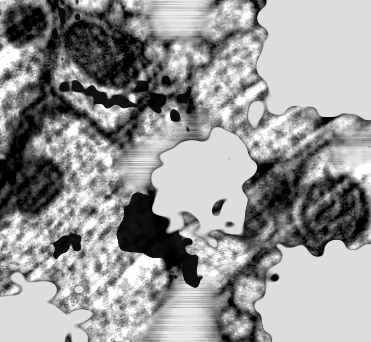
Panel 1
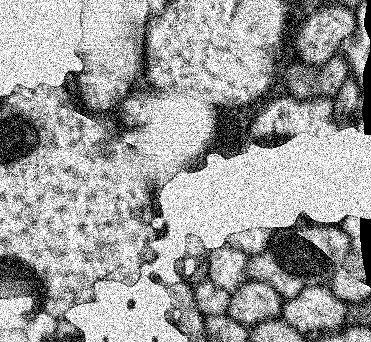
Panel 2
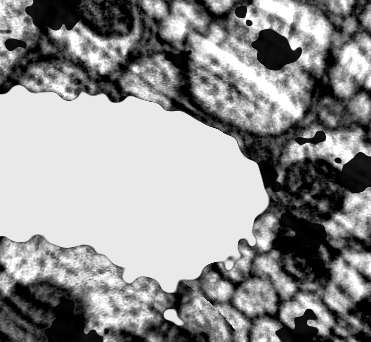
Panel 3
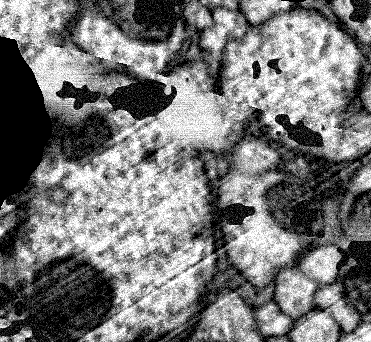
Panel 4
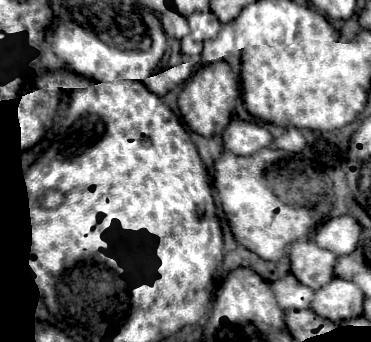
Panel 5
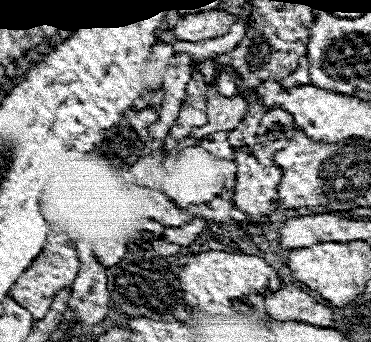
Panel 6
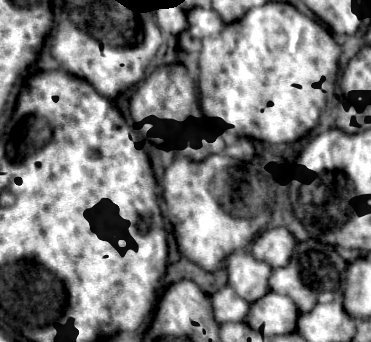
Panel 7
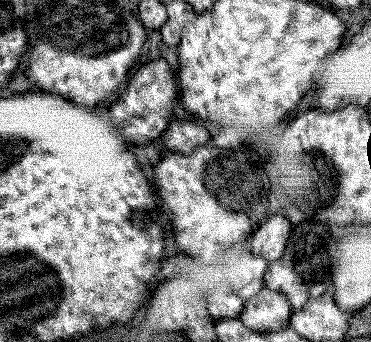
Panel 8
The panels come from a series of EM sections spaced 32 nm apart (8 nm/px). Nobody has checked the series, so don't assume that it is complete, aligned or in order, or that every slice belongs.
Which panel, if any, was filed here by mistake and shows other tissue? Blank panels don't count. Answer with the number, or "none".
6

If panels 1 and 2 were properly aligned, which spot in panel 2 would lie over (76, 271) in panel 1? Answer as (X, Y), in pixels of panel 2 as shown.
(53, 226)

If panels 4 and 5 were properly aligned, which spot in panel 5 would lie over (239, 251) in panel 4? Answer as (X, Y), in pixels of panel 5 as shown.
(245, 230)

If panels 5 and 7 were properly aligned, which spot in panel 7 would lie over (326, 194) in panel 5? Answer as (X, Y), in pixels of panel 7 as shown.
(265, 205)

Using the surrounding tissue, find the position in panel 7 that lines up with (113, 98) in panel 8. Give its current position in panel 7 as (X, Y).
(133, 91)

